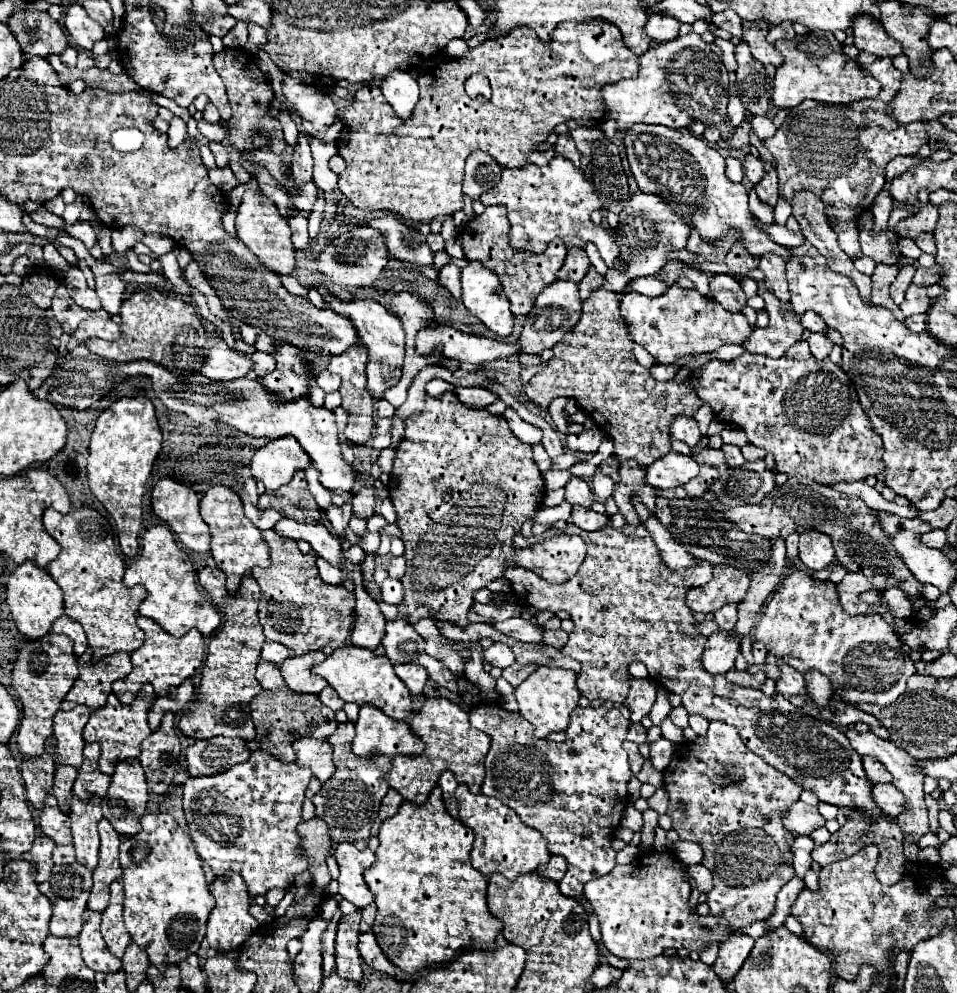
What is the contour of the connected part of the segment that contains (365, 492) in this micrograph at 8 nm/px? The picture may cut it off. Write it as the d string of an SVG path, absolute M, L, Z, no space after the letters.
M362 486L360 494L354 496L354 514L360 518L370 518L374 514L374 488Z

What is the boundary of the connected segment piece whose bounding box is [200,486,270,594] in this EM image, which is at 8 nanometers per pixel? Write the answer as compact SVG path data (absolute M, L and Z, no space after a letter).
M214 486L210 488L202 500L200 500L200 516L210 528L210 554L216 562L216 566L226 574L226 590L234 594L240 586L240 578L252 570L254 566L270 566L270 552L266 542L262 540L262 532L244 516L242 502L238 494L234 494L226 486Z

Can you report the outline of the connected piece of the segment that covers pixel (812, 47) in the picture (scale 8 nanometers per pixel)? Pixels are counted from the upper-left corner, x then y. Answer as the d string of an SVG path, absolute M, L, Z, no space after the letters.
M810 32L794 40L778 40L774 46L784 56L784 64L778 66L772 86L772 104L776 108L790 110L808 98L826 104L852 104L880 94L880 84L872 76L862 74L862 70L840 52L842 44L832 34Z

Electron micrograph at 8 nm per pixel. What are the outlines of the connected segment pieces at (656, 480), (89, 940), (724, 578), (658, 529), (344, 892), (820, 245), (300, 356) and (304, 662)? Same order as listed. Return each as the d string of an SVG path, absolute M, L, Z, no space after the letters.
M668 452L666 456L662 456L660 460L656 460L650 468L646 468L646 482L654 488L676 488L676 486L684 486L688 480L698 476L700 466L690 458L690 456L682 456L676 452Z
M86 910L82 916L82 932L78 936L82 958L94 972L118 972L122 968L120 958L112 956L100 934L100 914Z
M732 566L714 568L712 580L706 586L692 588L686 596L686 606L692 612L716 612L728 602L742 602L748 590L750 576Z
M634 498L634 508L640 516L642 526L646 524L648 534L652 536L652 540L658 546L658 552L662 554L662 562L666 564L666 568L670 570L680 570L680 568L688 568L688 566L696 566L696 558L692 554L688 554L674 538L672 534L658 522L658 518L654 514L650 514L646 510L646 506L640 502L640 498Z
M340 842L334 848L334 858L340 868L340 896L348 902L356 904L358 908L364 908L374 902L372 892L368 890L362 872L376 862L374 852L370 850L358 850L350 842Z
M802 190L802 192L794 194L794 202L792 202L792 216L794 216L794 218L798 220L798 224L802 226L802 234L804 234L804 238L806 238L810 244L814 244L814 246L820 250L820 254L828 260L828 268L830 268L830 270L834 270L834 272L838 272L838 274L844 274L844 276L852 278L852 282L854 282L854 286L858 288L860 296L868 302L868 300L870 300L870 290L872 290L870 276L860 274L860 272L854 268L852 260L850 260L850 258L840 250L838 240L836 240L836 232L834 232L834 230L828 226L828 222L826 222L826 212L824 212L824 206L822 206L820 198L818 198L818 196L814 196L810 190Z
M274 340L270 354L276 360L276 368L260 378L262 386L268 392L284 392L284 402L294 402L294 398L308 398L314 370L304 358L306 352L290 346L288 342Z
M308 652L302 656L290 656L280 666L282 678L288 684L288 688L298 694L318 694L322 688L328 686L328 682L312 674L312 666L324 660L326 660L324 652Z

